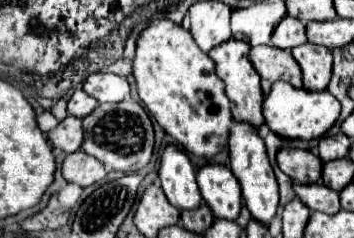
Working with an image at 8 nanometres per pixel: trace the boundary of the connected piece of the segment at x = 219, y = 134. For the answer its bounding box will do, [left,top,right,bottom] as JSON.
[133,19,233,159]

